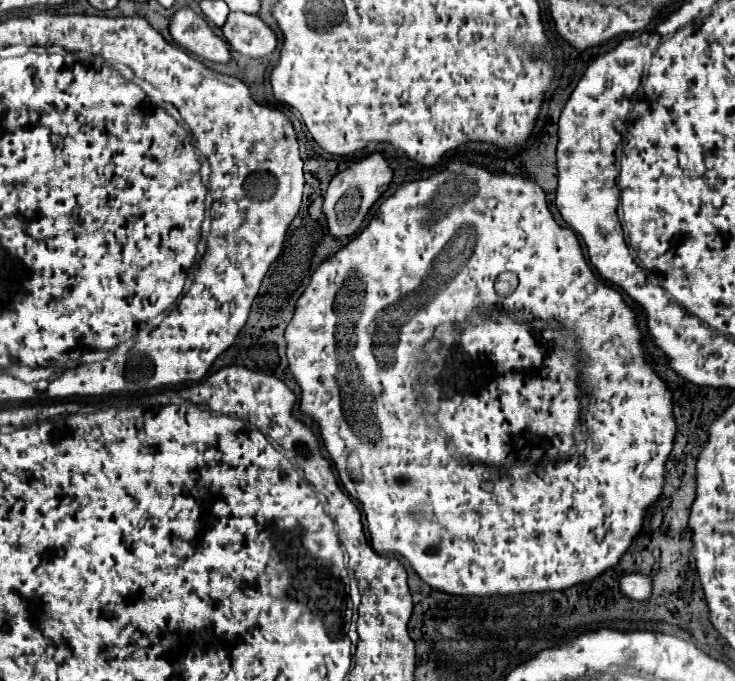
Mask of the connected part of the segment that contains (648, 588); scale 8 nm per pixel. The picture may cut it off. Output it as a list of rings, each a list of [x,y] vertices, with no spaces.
[[[626,574],[620,580],[620,592],[634,602],[648,602],[652,596],[652,578],[648,574]]]

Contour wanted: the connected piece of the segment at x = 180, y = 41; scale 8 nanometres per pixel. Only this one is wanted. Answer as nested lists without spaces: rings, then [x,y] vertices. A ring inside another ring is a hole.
[[[190,8],[176,10],[170,18],[168,30],[172,40],[180,48],[194,52],[200,58],[206,58],[212,62],[230,60],[228,44],[220,36],[216,36],[214,30],[208,26],[208,22]]]

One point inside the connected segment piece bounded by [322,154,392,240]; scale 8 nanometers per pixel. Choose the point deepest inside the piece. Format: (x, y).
(351, 193)

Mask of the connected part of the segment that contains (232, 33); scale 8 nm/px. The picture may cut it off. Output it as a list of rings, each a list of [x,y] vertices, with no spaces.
[[[230,12],[222,34],[236,52],[250,58],[270,56],[278,44],[276,34],[258,16],[244,12]]]

